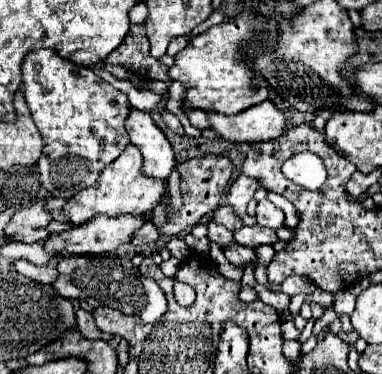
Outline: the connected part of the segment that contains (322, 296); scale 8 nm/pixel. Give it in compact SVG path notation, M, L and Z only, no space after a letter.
M314 288L314 292L312 292L312 302L320 304L320 306L324 308L324 316L326 316L326 314L332 314L332 302L334 302L334 298L332 298L330 292Z

